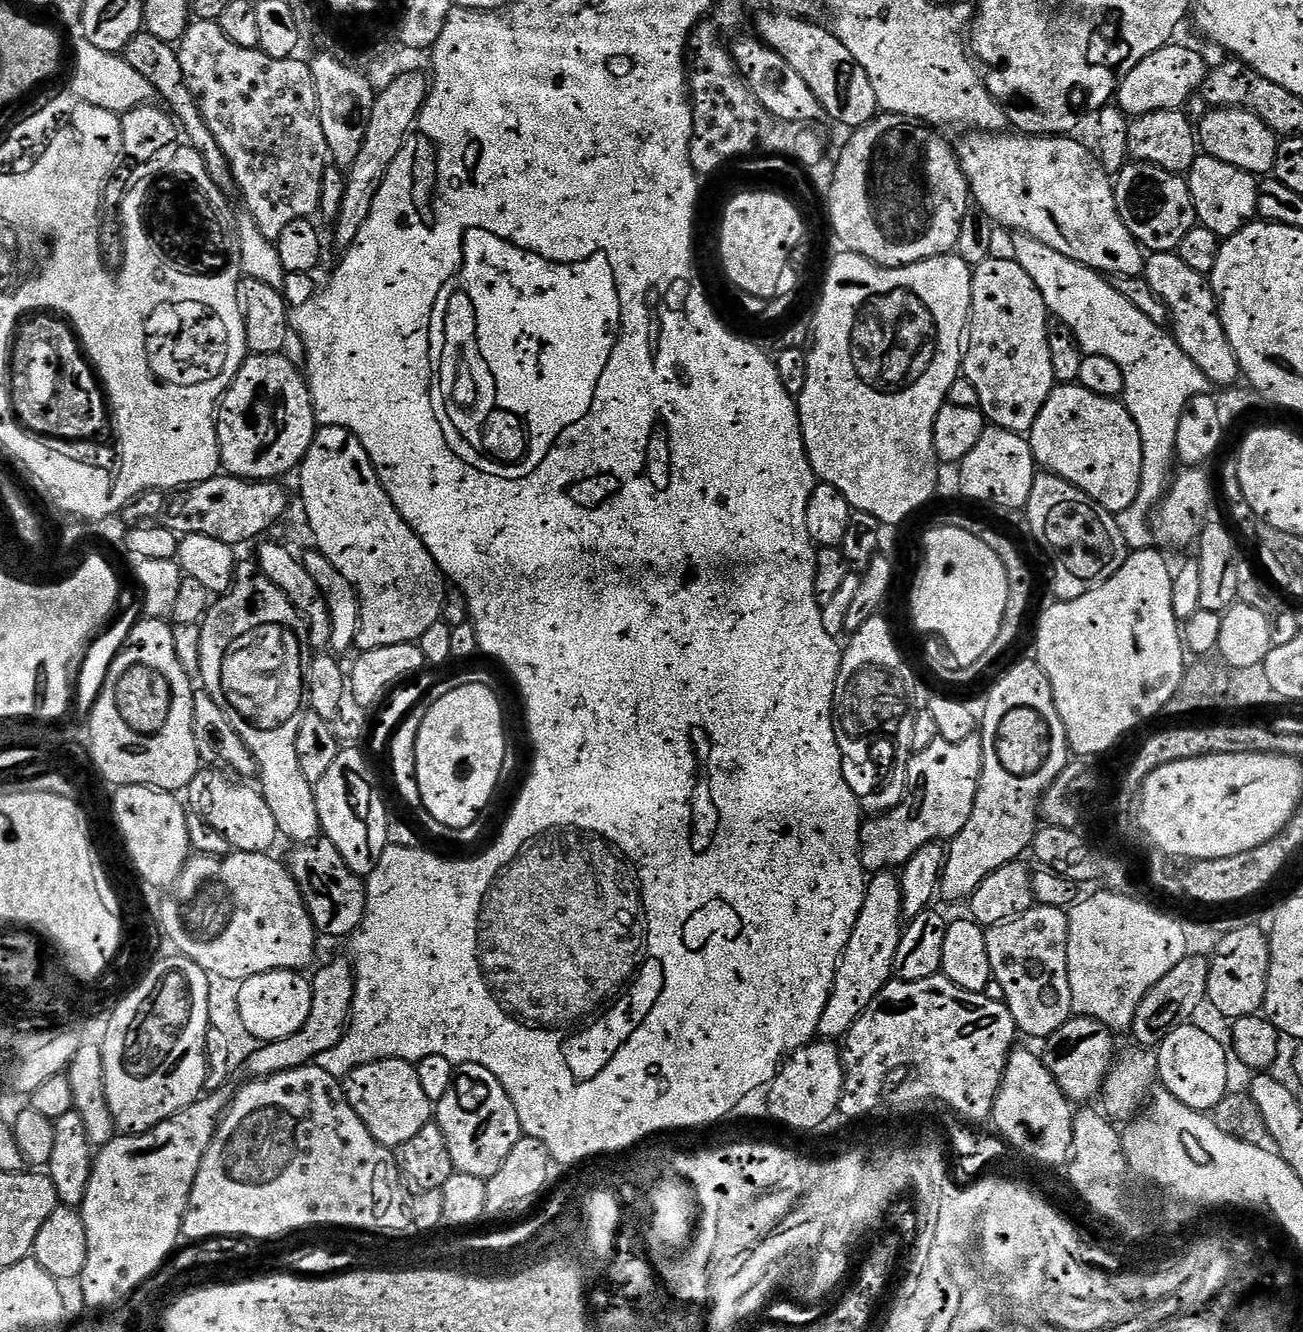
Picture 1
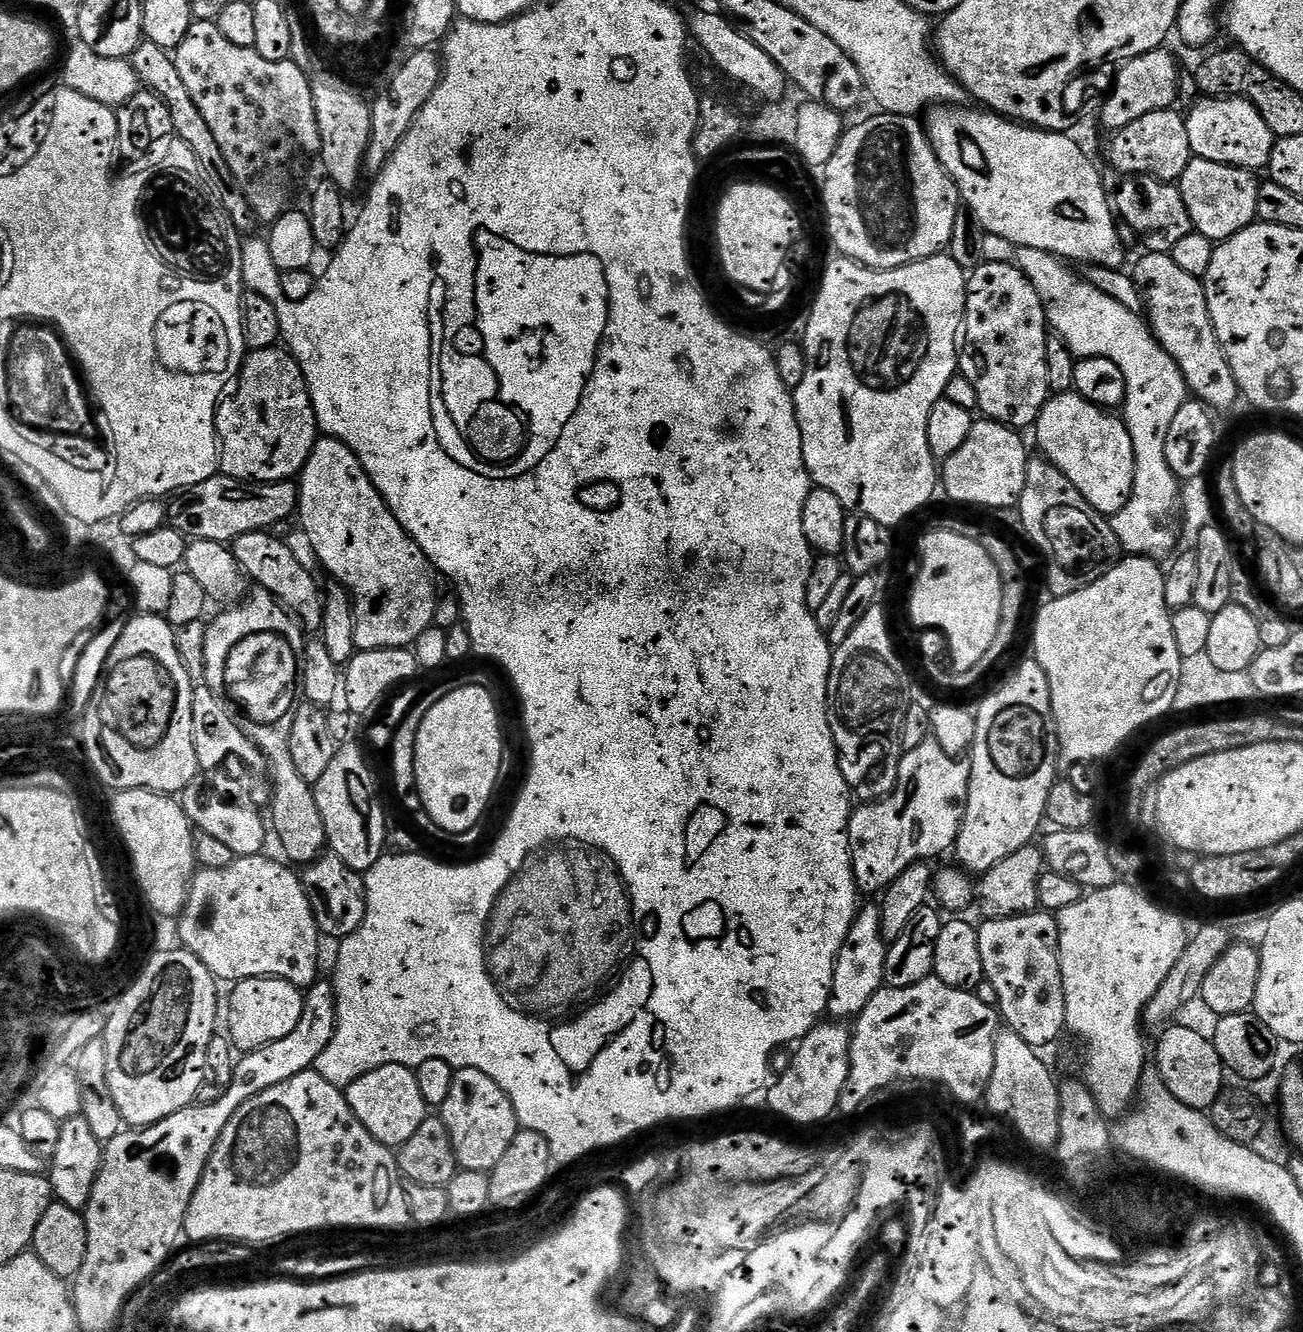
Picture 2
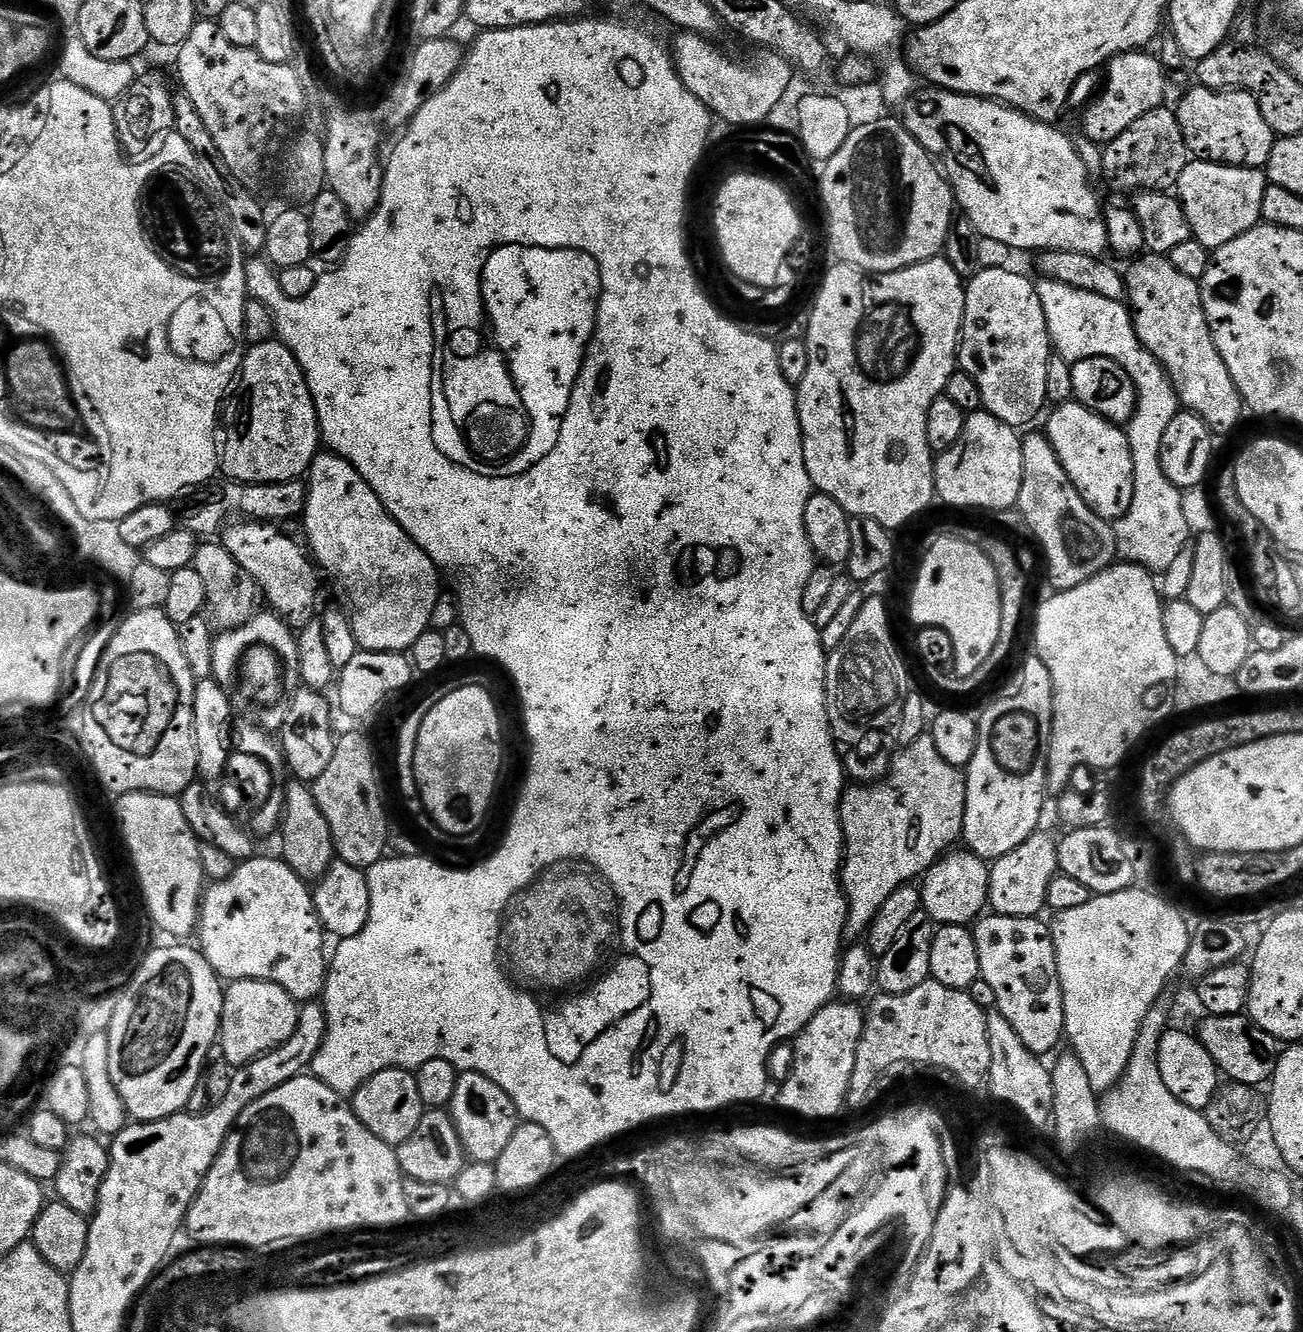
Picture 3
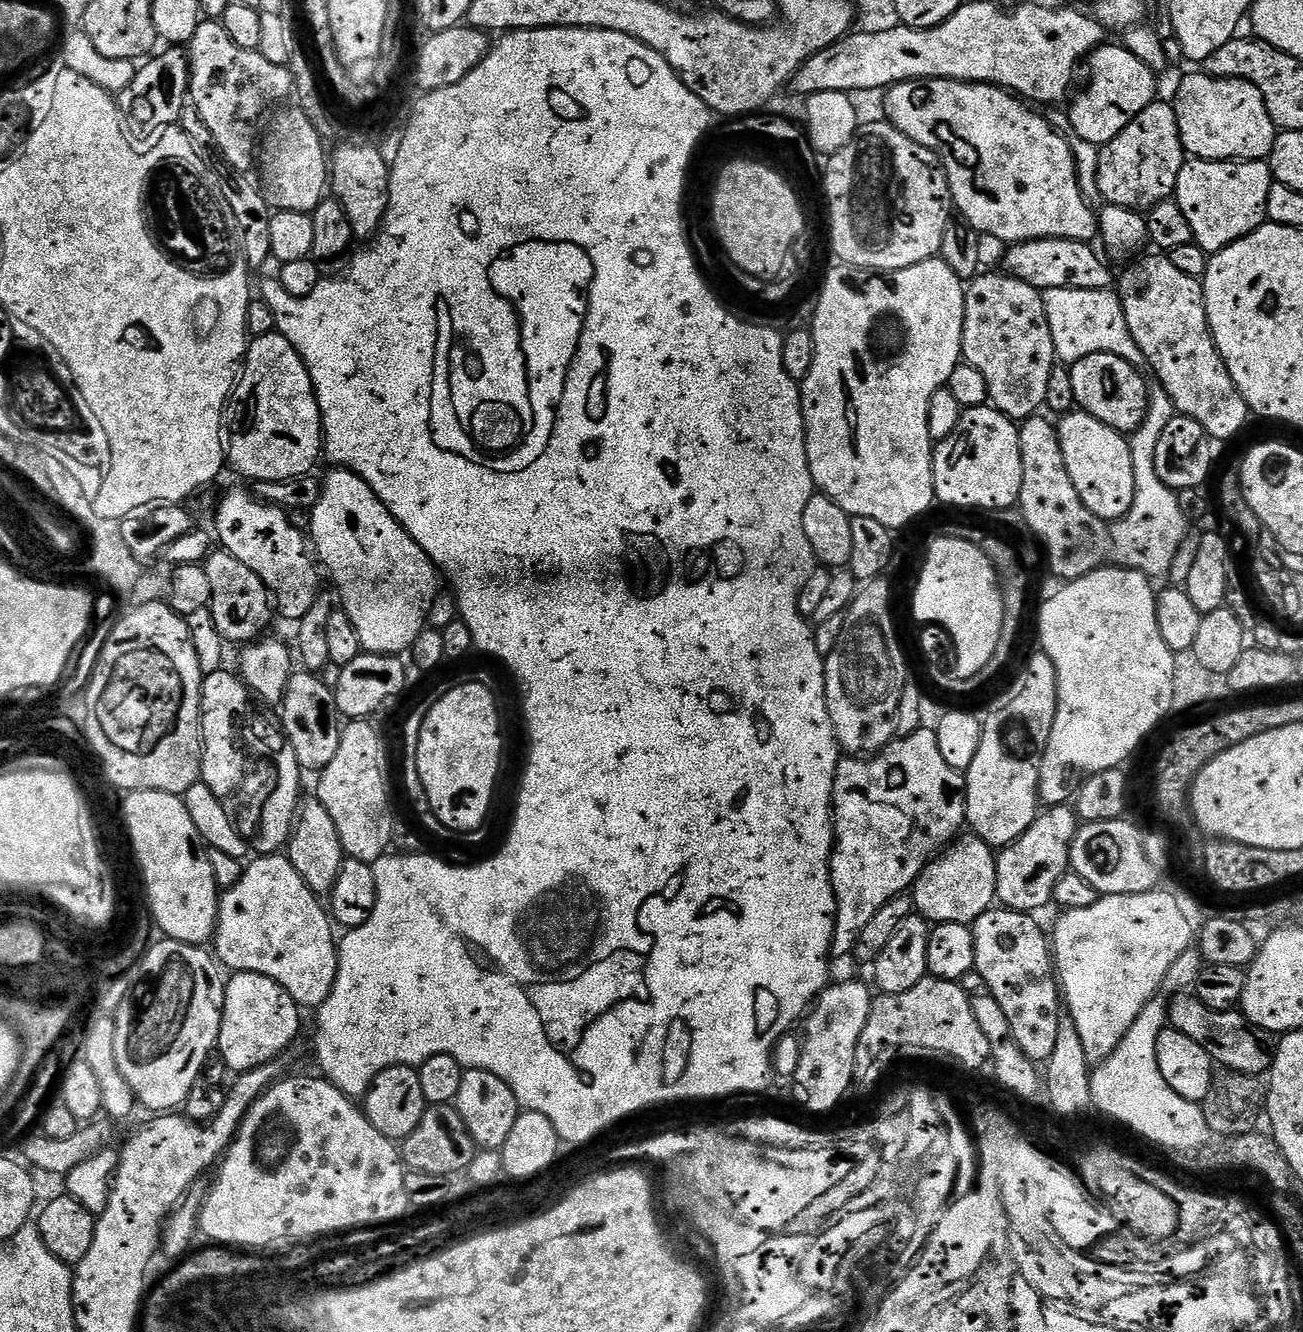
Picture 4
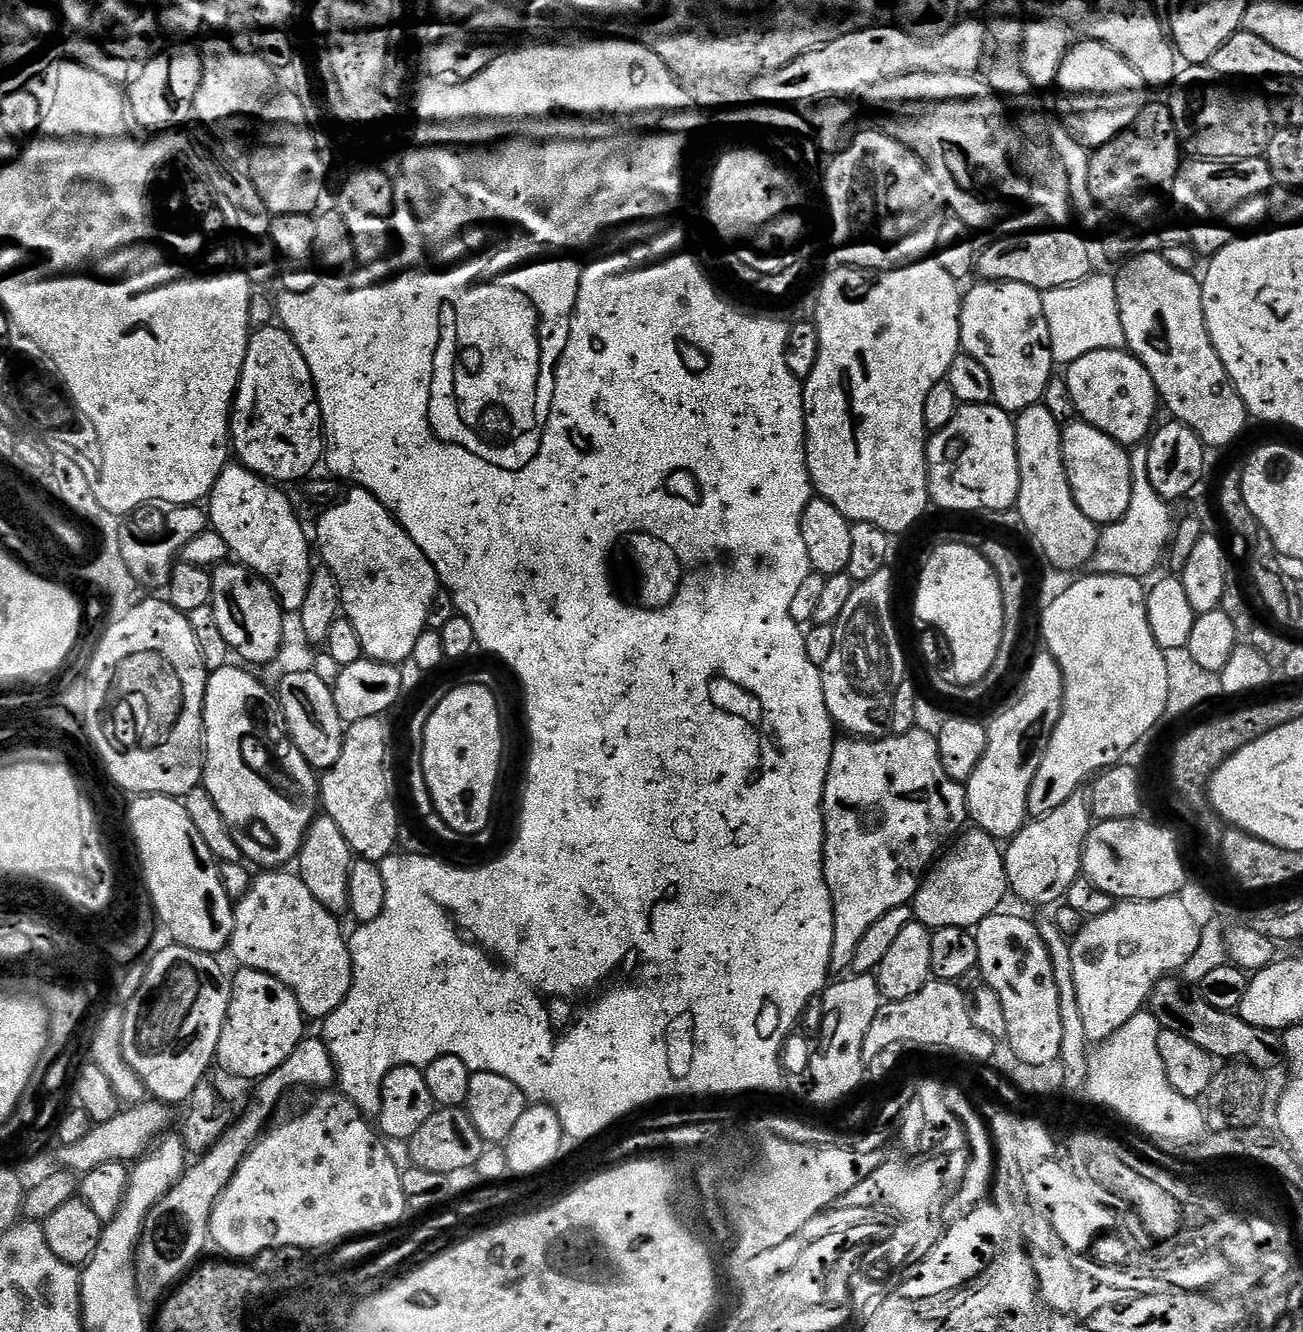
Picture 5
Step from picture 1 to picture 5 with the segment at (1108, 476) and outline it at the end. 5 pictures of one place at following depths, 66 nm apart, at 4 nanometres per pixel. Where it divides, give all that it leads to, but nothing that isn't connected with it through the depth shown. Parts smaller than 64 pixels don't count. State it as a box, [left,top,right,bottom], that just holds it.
[1060,418,1134,526]

